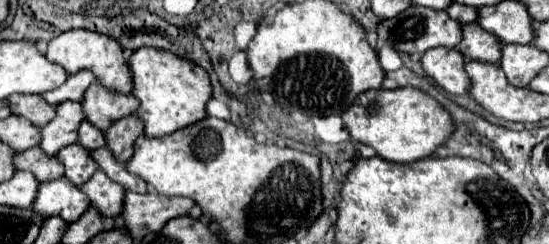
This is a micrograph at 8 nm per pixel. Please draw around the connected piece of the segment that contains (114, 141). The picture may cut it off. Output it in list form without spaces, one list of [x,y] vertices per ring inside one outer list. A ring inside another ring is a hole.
[[[128,115],[112,123],[112,127],[106,131],[106,139],[116,161],[126,163],[132,157],[132,145],[142,133],[144,129],[142,123],[136,119],[136,115]]]

